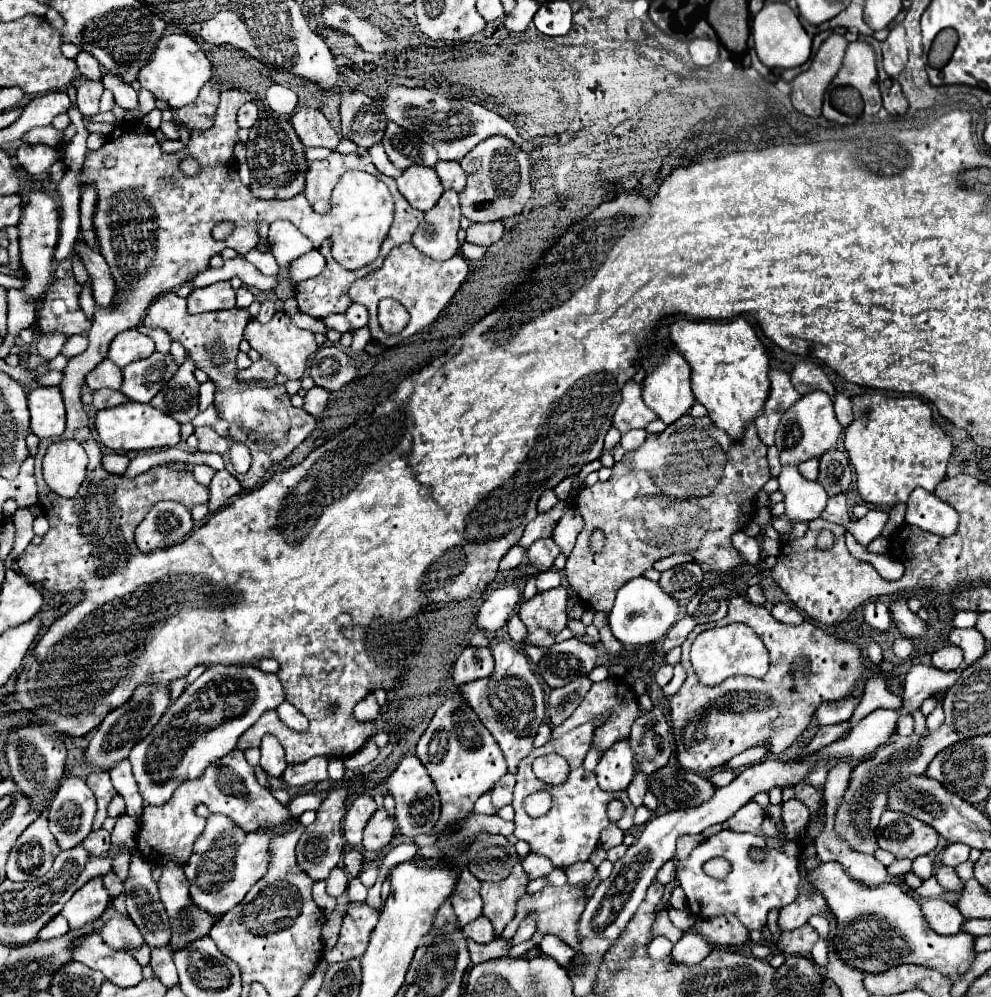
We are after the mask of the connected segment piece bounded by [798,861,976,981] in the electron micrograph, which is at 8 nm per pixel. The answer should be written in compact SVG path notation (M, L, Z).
M800 861L800 877L809 876L810 881L824 895L830 911L834 913L836 927L832 931L832 943L838 957L850 967L862 973L884 973L900 963L916 963L932 967L952 981L958 981L962 973L974 961L974 939L968 933L938 935L928 927L922 915L920 903L908 895L900 883L886 881L878 887L864 887L852 881L838 863L822 863L820 869L809 872Z

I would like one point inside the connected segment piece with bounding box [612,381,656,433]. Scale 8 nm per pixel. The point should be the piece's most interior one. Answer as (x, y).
(632, 413)

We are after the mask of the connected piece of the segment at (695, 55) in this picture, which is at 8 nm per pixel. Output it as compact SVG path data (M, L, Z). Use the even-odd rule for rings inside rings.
M692 39L690 55L698 67L708 67L718 59L718 43L712 39Z

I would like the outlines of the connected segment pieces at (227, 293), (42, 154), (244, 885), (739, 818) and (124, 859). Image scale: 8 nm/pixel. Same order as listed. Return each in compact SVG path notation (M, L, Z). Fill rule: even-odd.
M220 281L208 287L196 287L188 295L188 313L204 313L218 309L232 309L236 305L236 291L230 281Z
M22 143L16 151L18 165L26 173L38 173L38 175L50 171L50 167L58 161L58 157L60 157L60 153L54 147L48 147L48 145Z
M210 815L206 829L194 844L192 857L184 865L194 905L216 915L224 915L236 907L246 897L248 889L268 871L270 841L272 833L264 829L246 833L230 817Z
M750 801L734 817L730 817L722 827L728 829L728 831L750 831L754 835L760 835L762 819L764 819L762 807L754 801Z
M128 852L119 853L113 860L112 869L118 875L121 881L125 881L129 873L129 863L131 856Z

